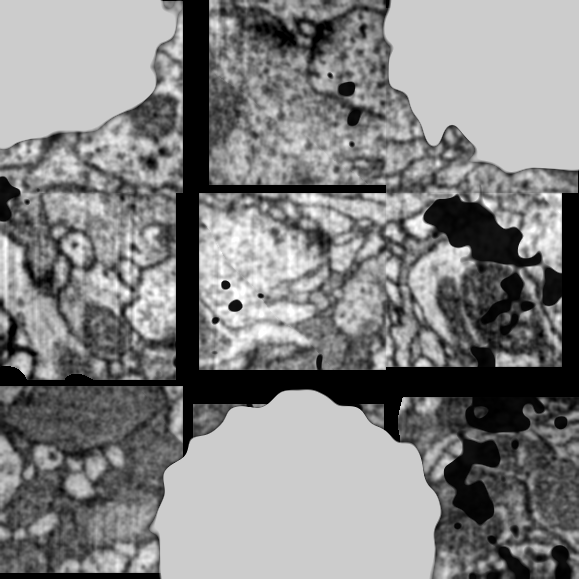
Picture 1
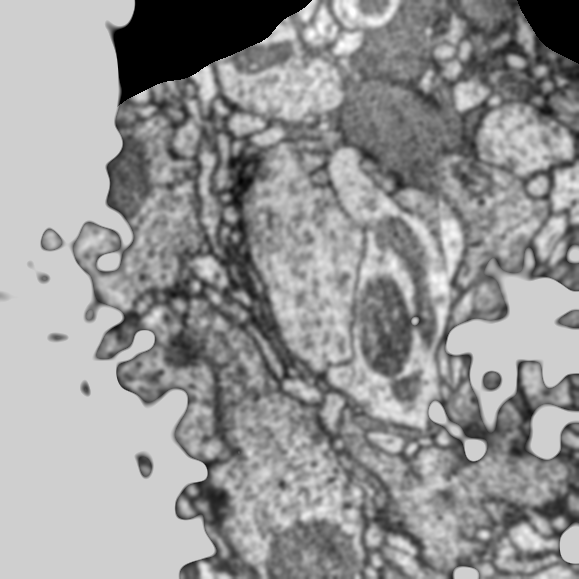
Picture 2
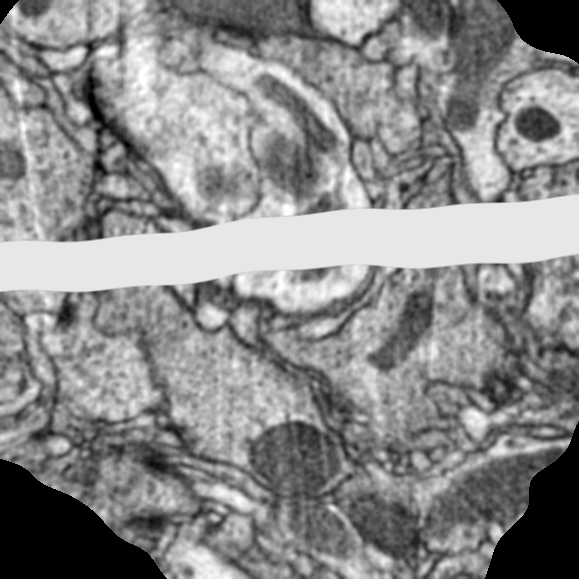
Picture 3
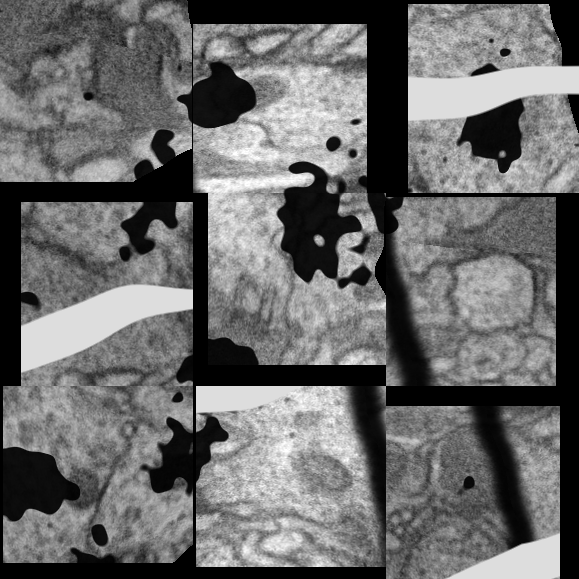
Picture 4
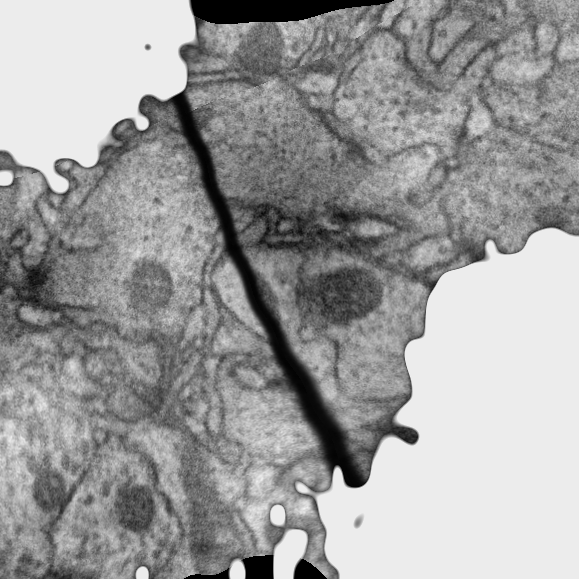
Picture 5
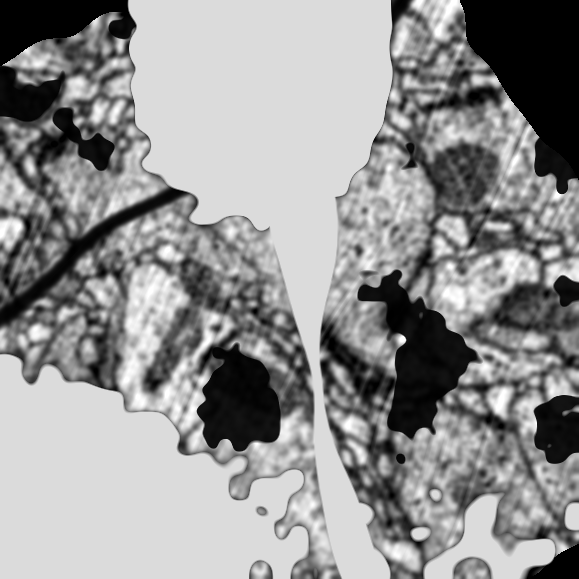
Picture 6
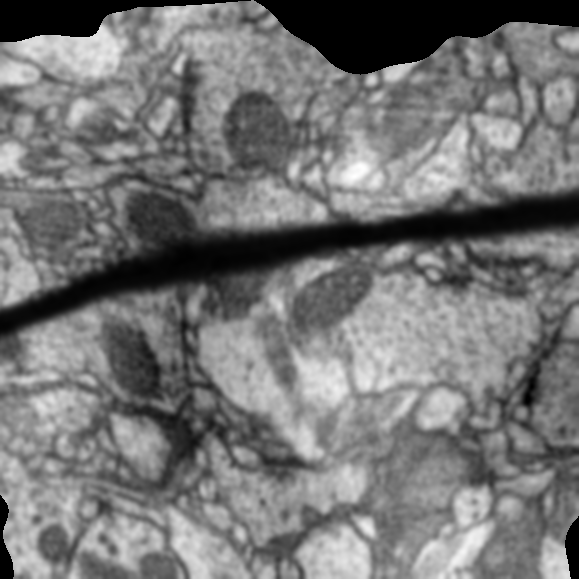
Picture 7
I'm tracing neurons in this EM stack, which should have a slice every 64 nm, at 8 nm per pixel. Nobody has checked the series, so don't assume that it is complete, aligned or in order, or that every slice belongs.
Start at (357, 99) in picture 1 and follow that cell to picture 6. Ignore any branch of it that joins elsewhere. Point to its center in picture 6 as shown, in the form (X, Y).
(463, 294)

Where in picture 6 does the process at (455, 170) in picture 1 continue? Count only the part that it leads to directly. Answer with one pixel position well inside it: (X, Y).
(357, 426)

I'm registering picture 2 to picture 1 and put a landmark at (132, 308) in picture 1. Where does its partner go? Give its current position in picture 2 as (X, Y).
(560, 162)

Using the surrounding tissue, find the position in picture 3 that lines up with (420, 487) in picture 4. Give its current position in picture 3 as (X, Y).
(360, 477)

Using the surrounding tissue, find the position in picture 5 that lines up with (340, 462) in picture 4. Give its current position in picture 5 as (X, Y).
(170, 274)

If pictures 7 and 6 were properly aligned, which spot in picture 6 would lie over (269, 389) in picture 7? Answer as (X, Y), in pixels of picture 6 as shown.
(148, 349)

